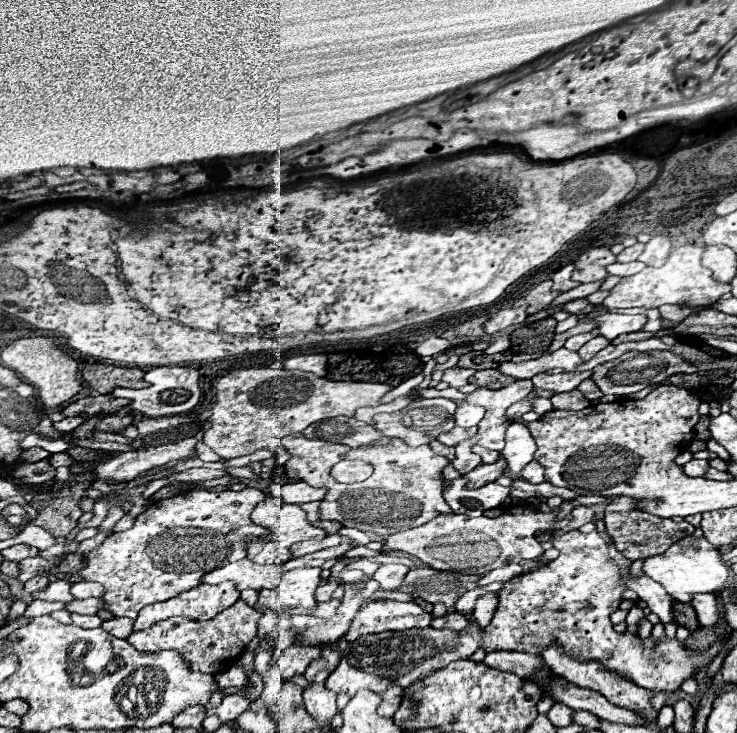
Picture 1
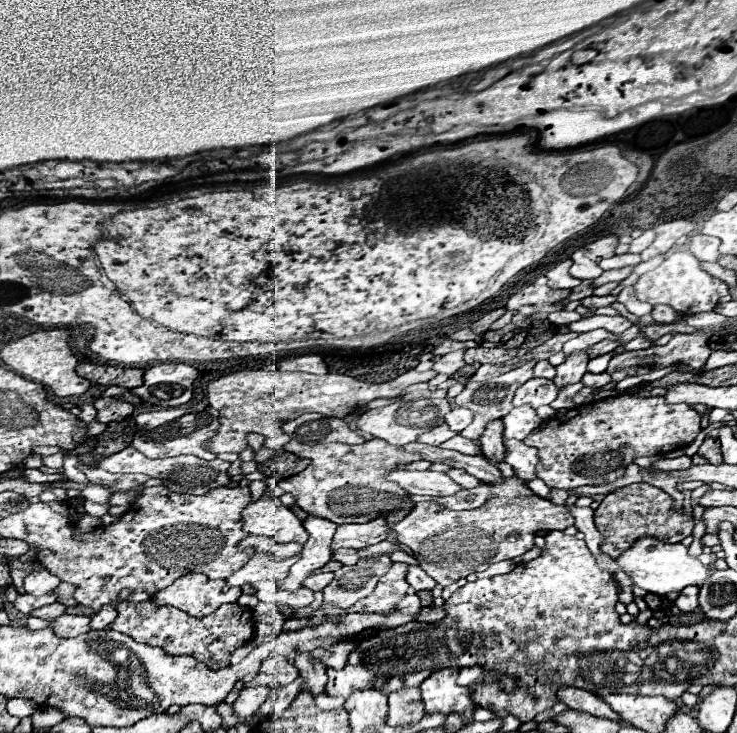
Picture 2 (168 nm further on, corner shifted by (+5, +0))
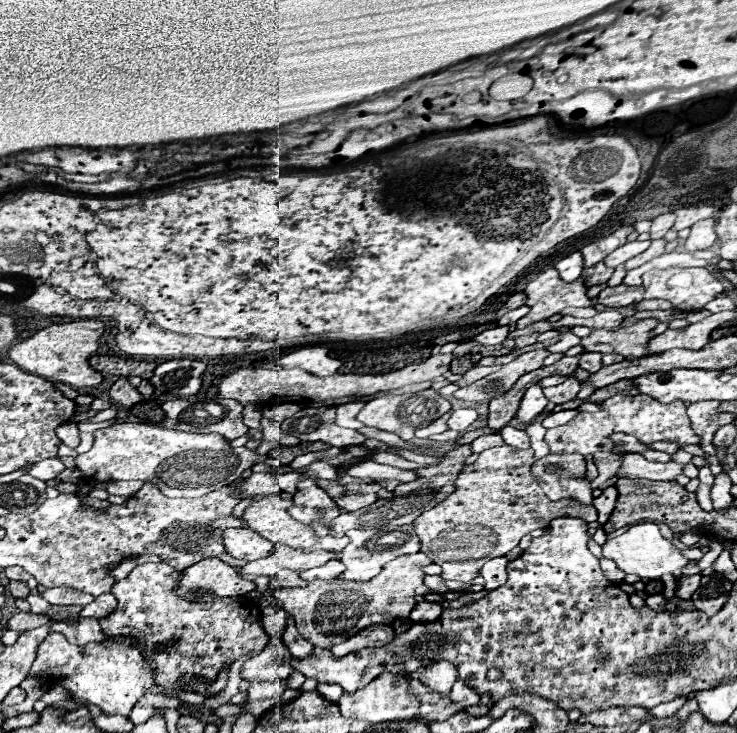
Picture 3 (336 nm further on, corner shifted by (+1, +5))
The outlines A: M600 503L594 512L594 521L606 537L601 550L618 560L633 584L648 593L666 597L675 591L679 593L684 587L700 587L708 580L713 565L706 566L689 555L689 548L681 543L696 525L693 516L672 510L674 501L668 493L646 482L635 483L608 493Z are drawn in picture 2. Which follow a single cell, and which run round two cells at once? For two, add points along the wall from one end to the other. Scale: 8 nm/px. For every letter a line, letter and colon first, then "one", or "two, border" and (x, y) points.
A: two, border (680, 543), (667, 543), (654, 537), (643, 536), (627, 548), (618, 559)

